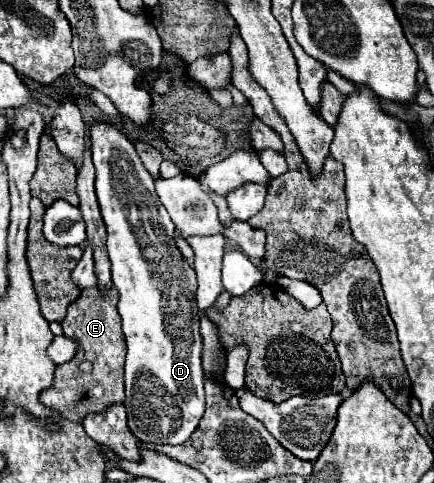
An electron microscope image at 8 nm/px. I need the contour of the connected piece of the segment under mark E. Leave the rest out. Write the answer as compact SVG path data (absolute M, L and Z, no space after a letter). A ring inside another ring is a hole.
M96 287L84 289L80 299L76 299L76 303L68 307L68 315L62 321L64 335L76 339L80 347L72 361L56 367L56 387L52 387L52 391L44 391L40 399L44 399L44 405L56 407L64 415L64 419L72 419L74 423L82 423L88 413L100 413L112 405L124 403L126 343L116 303L118 291L114 287L110 291L100 291ZM82 361L92 361L90 373L82 373L78 369Z

